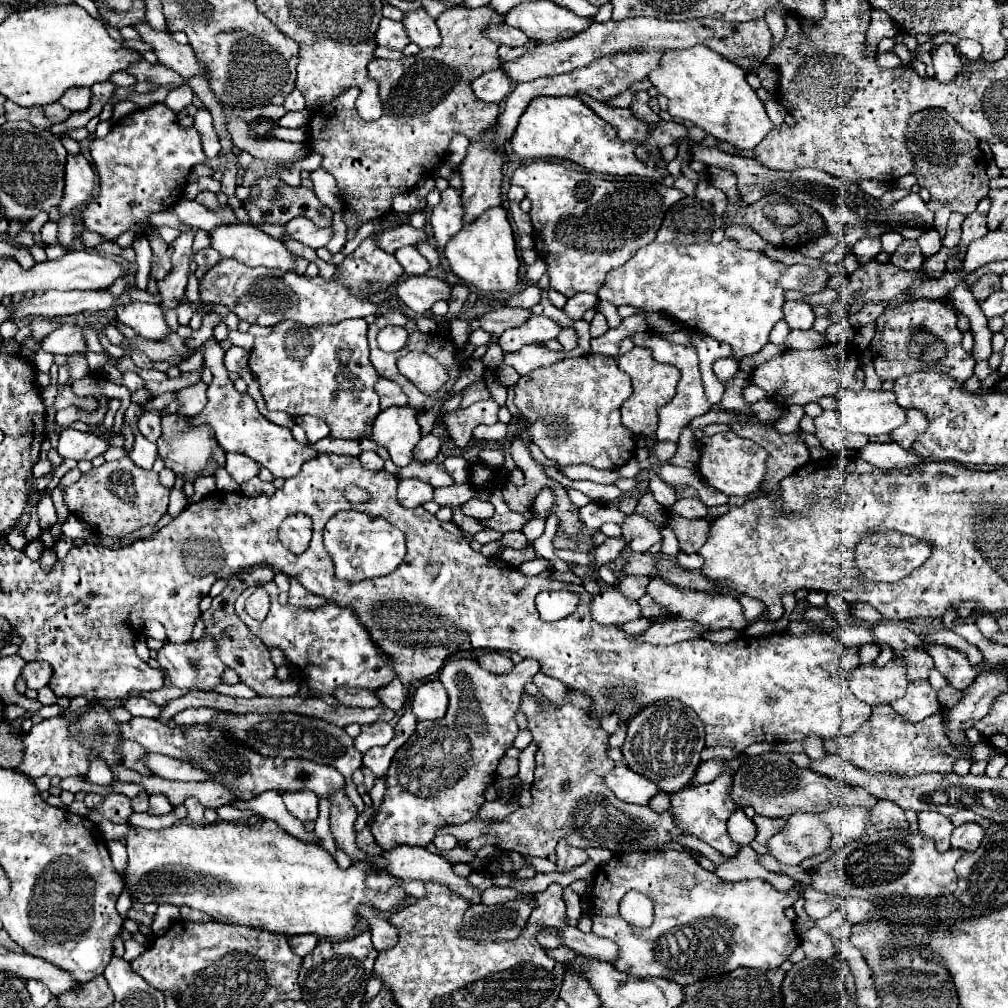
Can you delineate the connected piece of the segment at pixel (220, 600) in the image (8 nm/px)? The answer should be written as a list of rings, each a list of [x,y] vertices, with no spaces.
[[[269,566],[259,568],[259,578],[251,570],[241,570],[239,574],[235,574],[231,578],[227,588],[217,598],[213,598],[211,608],[207,612],[203,612],[201,618],[203,618],[203,624],[205,624],[205,636],[215,640],[215,644],[219,648],[219,658],[229,666],[222,674],[222,682],[233,685],[238,683],[240,681],[239,678],[241,678],[241,682],[245,682],[249,688],[253,688],[259,696],[277,696],[277,698],[281,698],[281,696],[295,696],[299,692],[297,678],[287,678],[283,682],[277,680],[275,666],[273,666],[273,662],[269,658],[267,646],[247,628],[247,624],[243,624],[239,620],[239,616],[235,616],[235,610],[233,610],[233,604],[235,604],[237,596],[247,586],[261,584],[263,580],[273,580],[273,576],[275,576],[275,572]]]

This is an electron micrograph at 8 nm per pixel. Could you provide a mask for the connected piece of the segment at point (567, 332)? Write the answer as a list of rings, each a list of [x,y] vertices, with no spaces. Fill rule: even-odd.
[[[563,328],[561,334],[557,336],[557,340],[563,344],[565,352],[577,348],[577,332],[575,332],[575,328]]]

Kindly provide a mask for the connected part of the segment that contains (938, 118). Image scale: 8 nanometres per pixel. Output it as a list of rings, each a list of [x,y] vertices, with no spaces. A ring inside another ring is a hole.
[[[927,108],[911,116],[911,122],[907,122],[907,148],[911,148],[911,154],[915,156],[915,168],[911,174],[921,188],[931,192],[933,204],[947,202],[953,212],[969,216],[975,212],[977,202],[989,194],[987,174],[983,176],[985,170],[981,170],[985,164],[981,160],[979,140],[951,120],[943,108]]]

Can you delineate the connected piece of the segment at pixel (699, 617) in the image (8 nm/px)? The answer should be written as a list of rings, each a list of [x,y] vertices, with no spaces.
[[[651,578],[647,586],[647,594],[655,600],[655,604],[661,604],[667,608],[671,616],[679,616],[683,620],[693,620],[701,624],[705,630],[723,630],[723,628],[733,628],[733,630],[743,630],[749,622],[743,616],[743,608],[735,596],[723,594],[723,596],[711,596],[711,594],[701,594],[701,592],[691,592],[677,588],[673,584],[667,584],[663,578]]]

